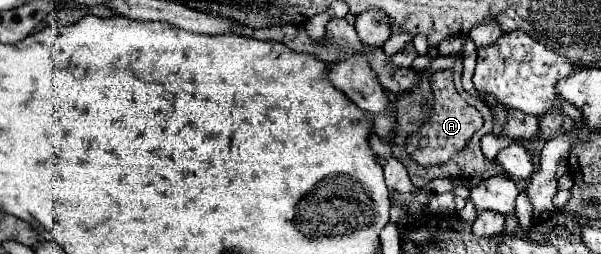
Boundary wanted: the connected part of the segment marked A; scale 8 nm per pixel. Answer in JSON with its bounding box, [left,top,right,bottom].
[406,70,482,167]

